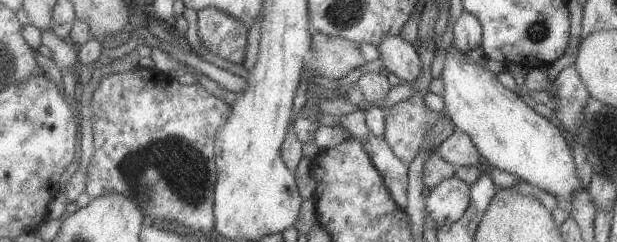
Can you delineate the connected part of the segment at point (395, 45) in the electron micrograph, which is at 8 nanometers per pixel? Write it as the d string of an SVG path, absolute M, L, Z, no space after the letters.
M400 35L384 37L377 49L390 73L394 73L406 83L413 83L419 78L421 62L417 49Z

